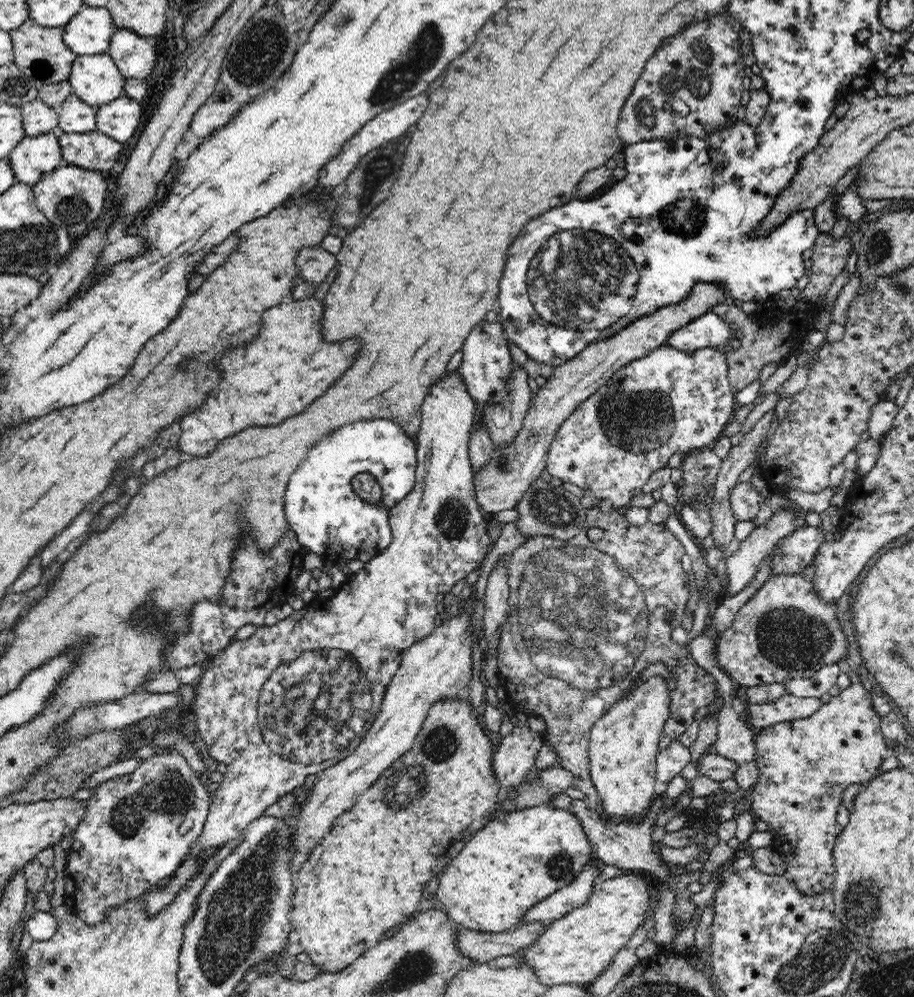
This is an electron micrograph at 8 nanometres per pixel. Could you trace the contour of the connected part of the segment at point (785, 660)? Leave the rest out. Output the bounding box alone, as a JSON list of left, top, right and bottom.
[714,563,848,687]

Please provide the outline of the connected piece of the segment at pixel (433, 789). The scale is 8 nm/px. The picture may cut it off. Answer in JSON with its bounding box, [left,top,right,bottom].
[289,694,500,973]

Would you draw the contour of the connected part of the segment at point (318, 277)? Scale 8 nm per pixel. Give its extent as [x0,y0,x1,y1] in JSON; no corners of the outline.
[296,245,336,287]

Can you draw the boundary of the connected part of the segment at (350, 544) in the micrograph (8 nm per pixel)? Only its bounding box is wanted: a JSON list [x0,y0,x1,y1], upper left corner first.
[284,420,417,563]

